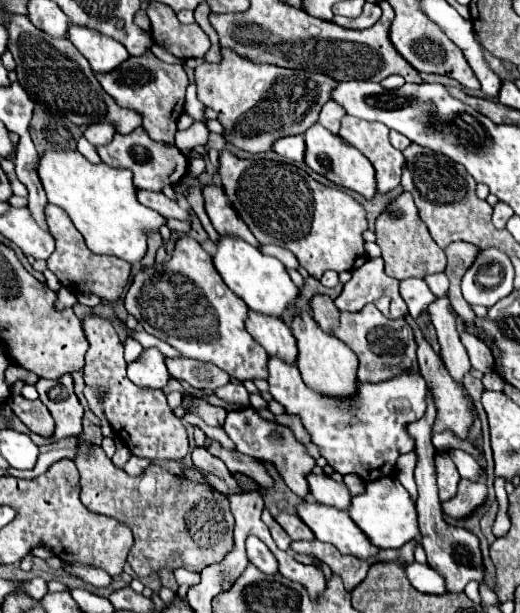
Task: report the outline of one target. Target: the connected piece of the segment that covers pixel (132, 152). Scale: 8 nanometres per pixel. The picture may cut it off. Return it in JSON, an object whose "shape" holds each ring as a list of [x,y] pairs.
{"shape":[[[137,127],[129,135],[115,133],[113,141],[109,145],[99,147],[97,153],[99,153],[101,161],[107,163],[107,165],[131,169],[137,189],[155,191],[155,193],[161,193],[163,187],[167,187],[167,185],[177,185],[187,175],[187,165],[189,165],[187,157],[177,147],[171,147],[171,145],[157,143],[157,141],[149,139],[147,133],[141,127]]]}

